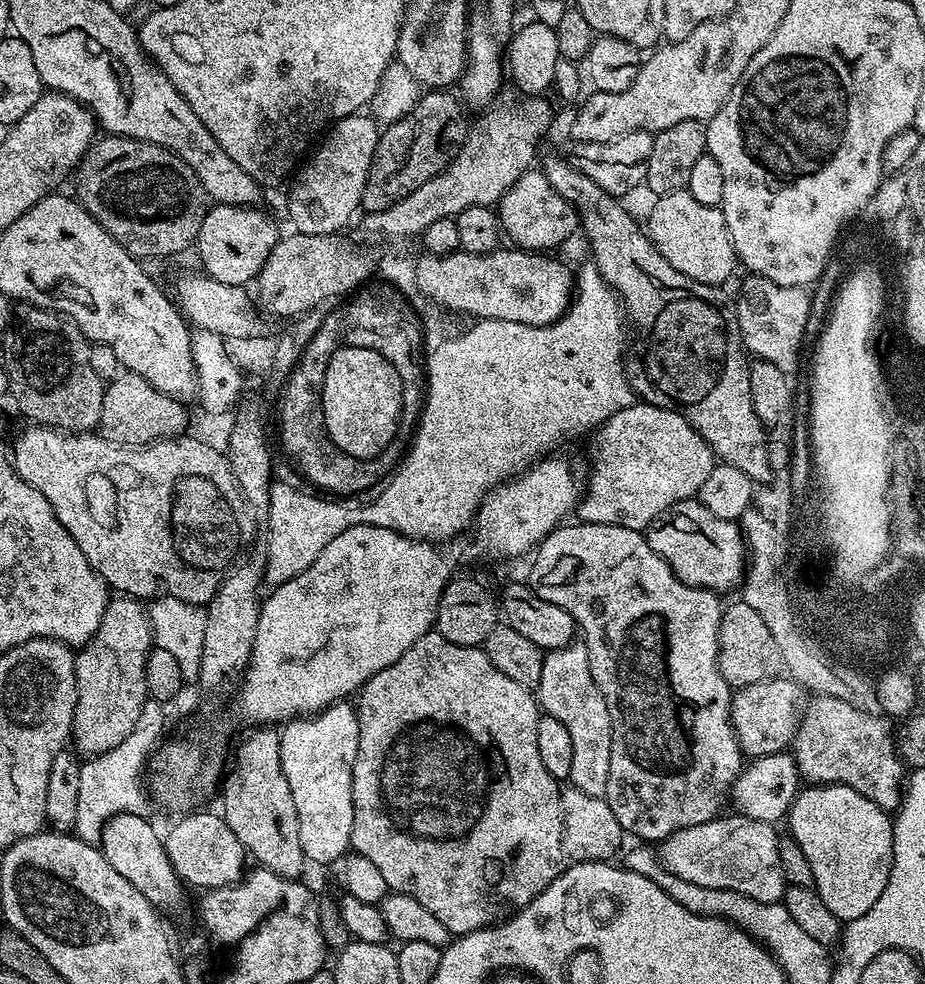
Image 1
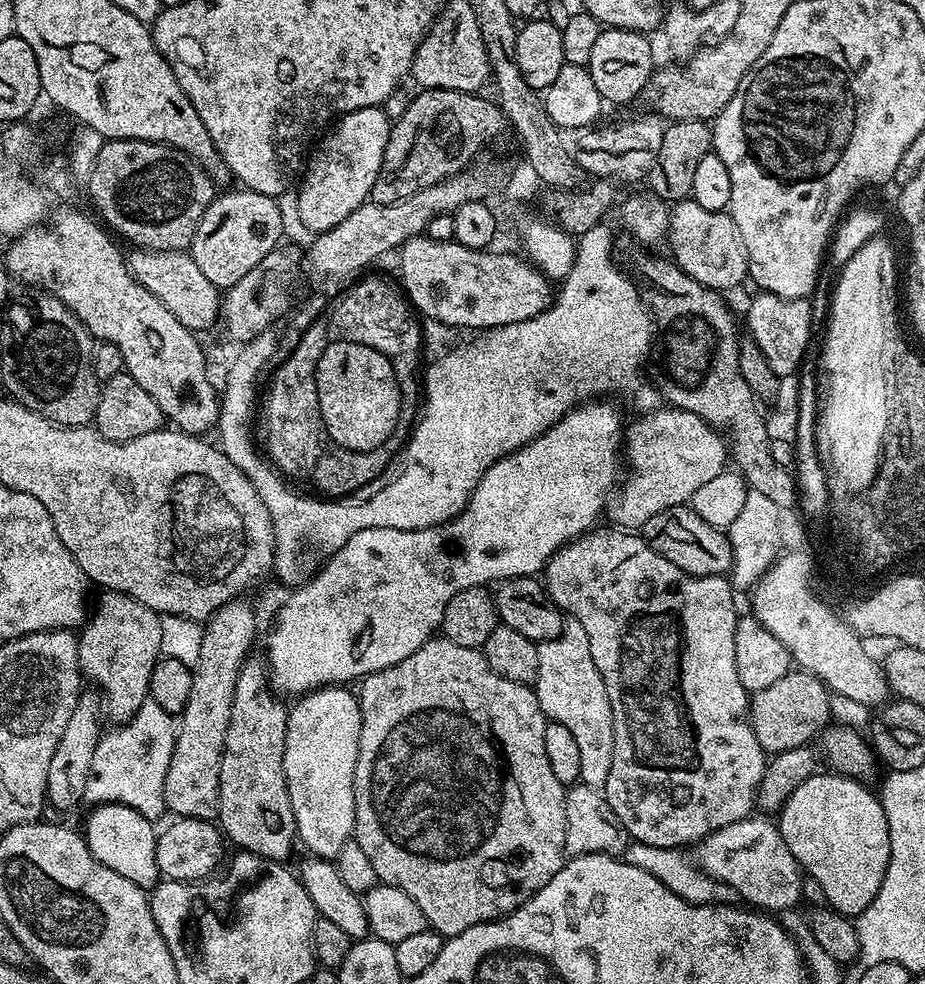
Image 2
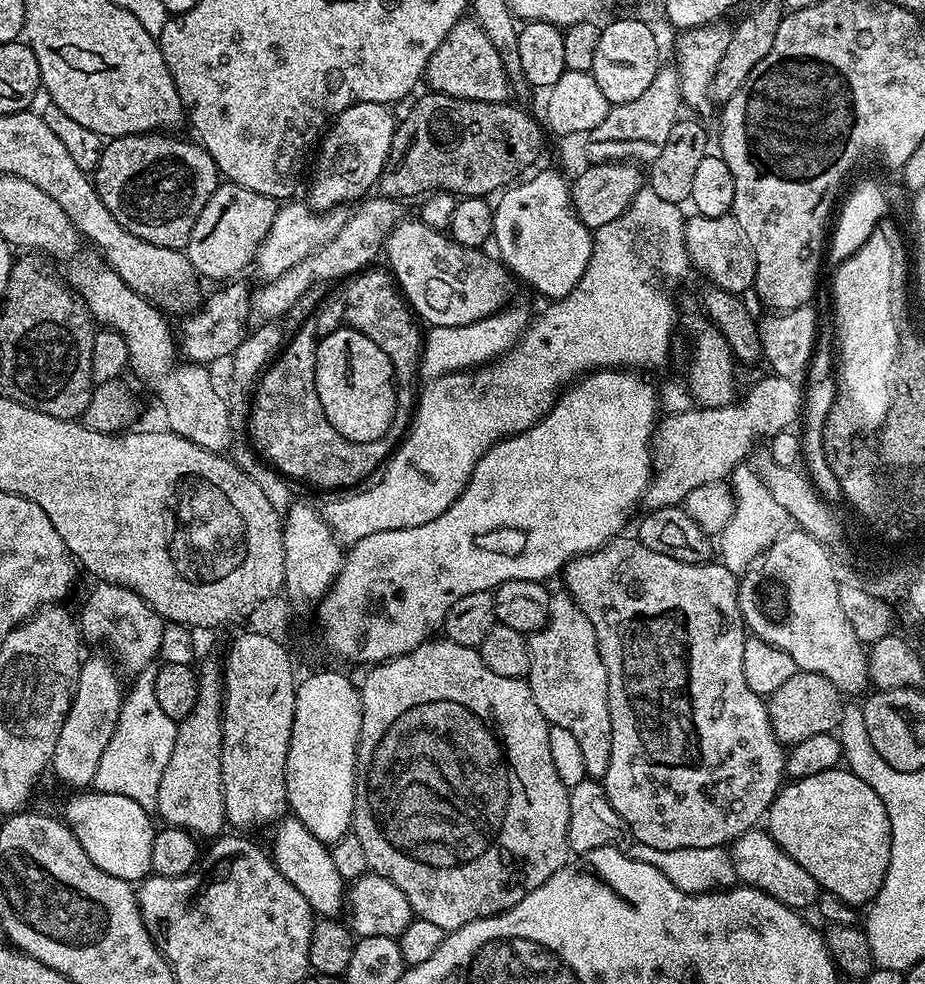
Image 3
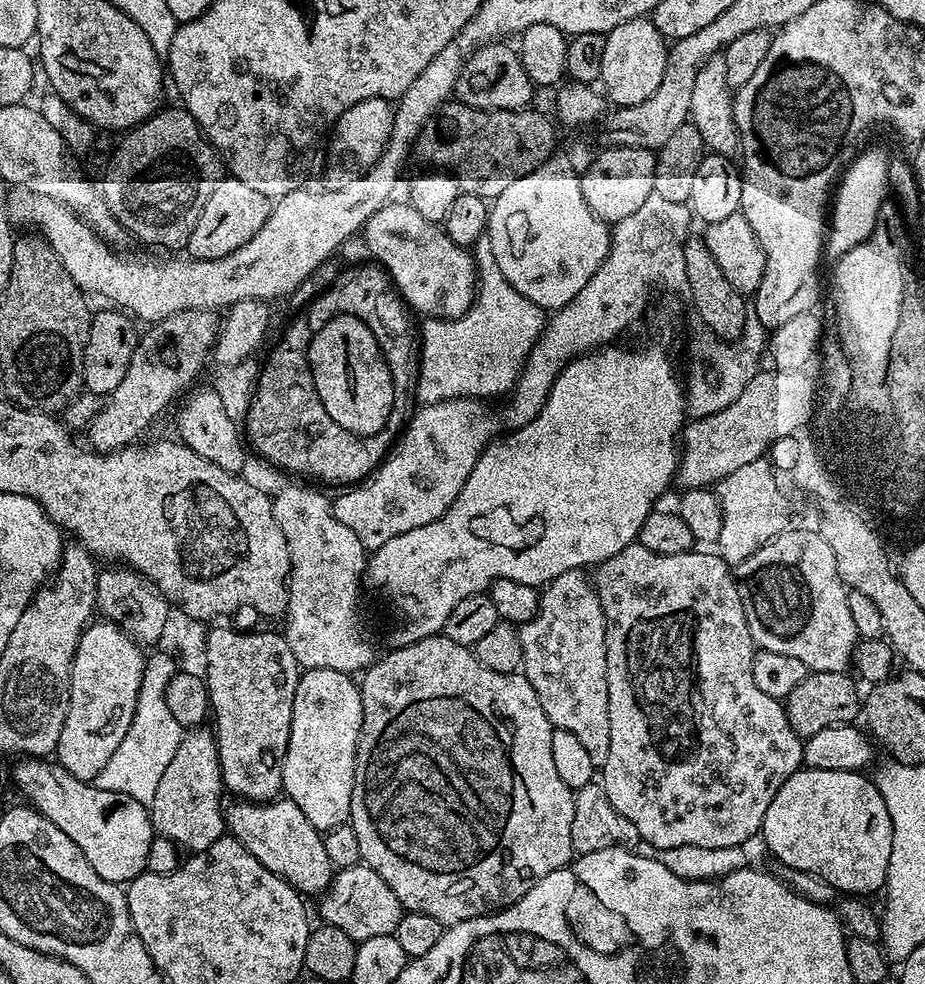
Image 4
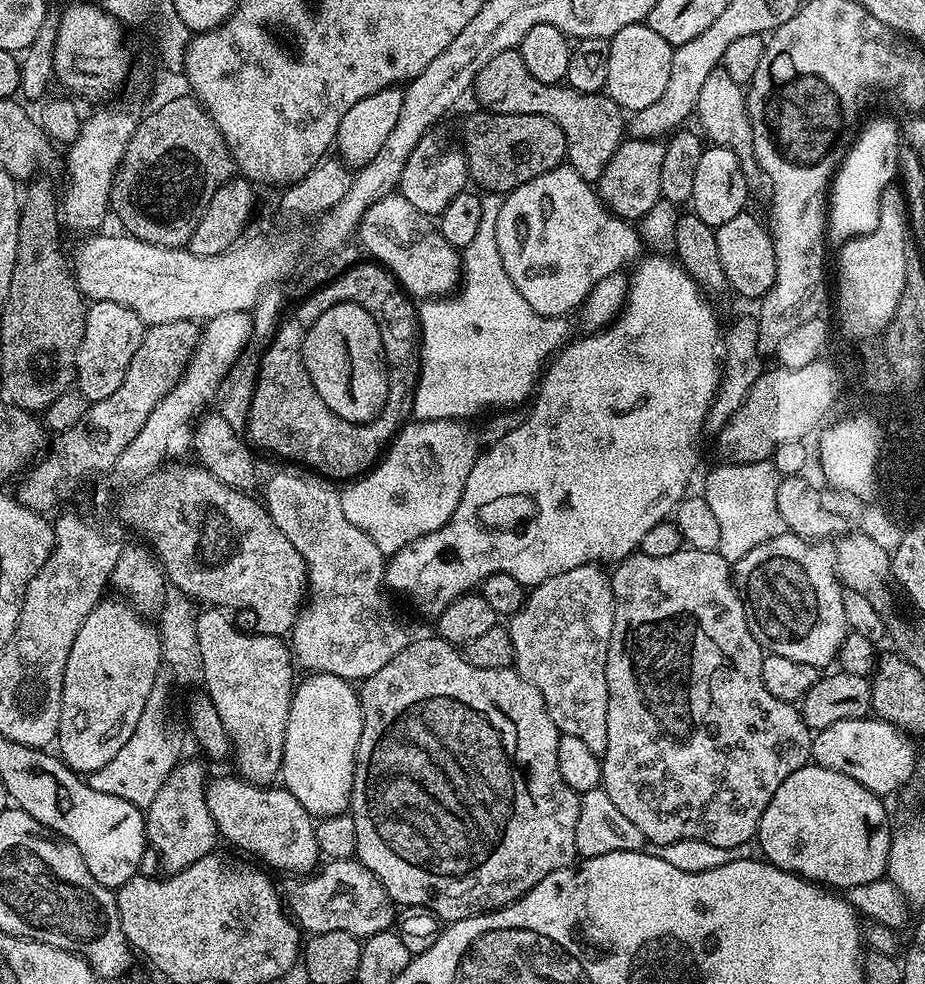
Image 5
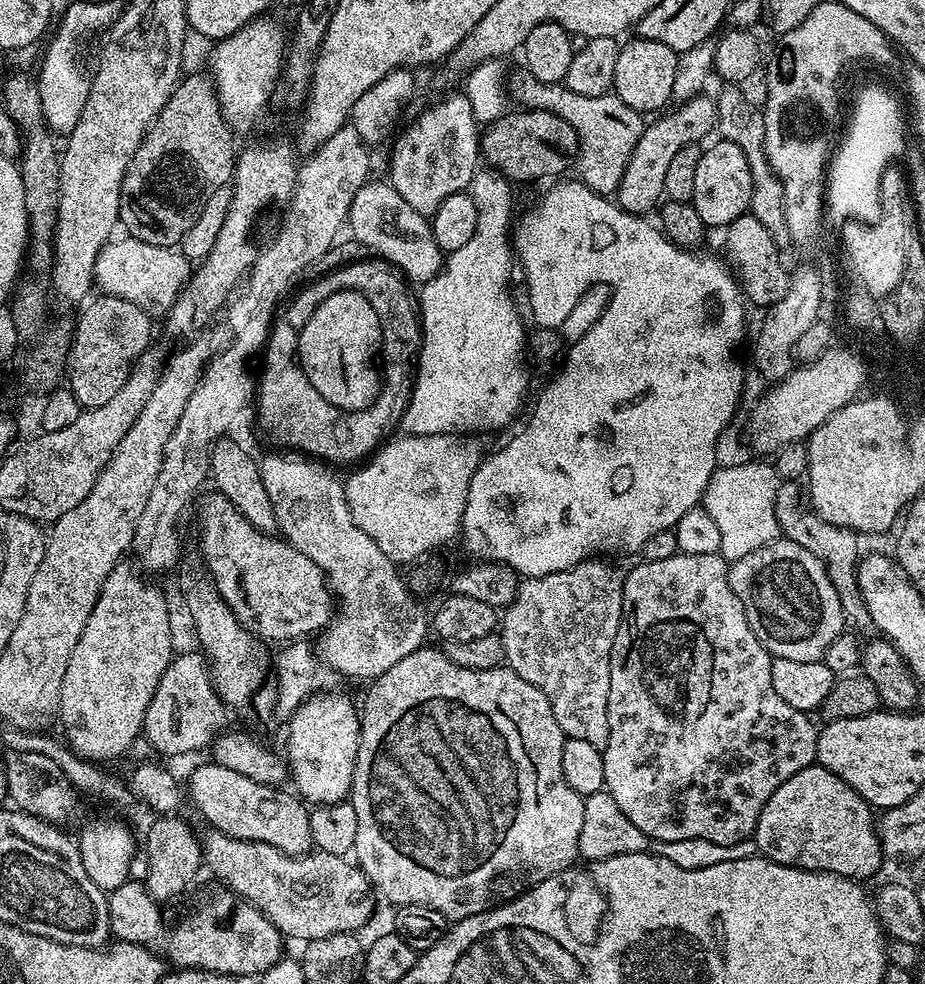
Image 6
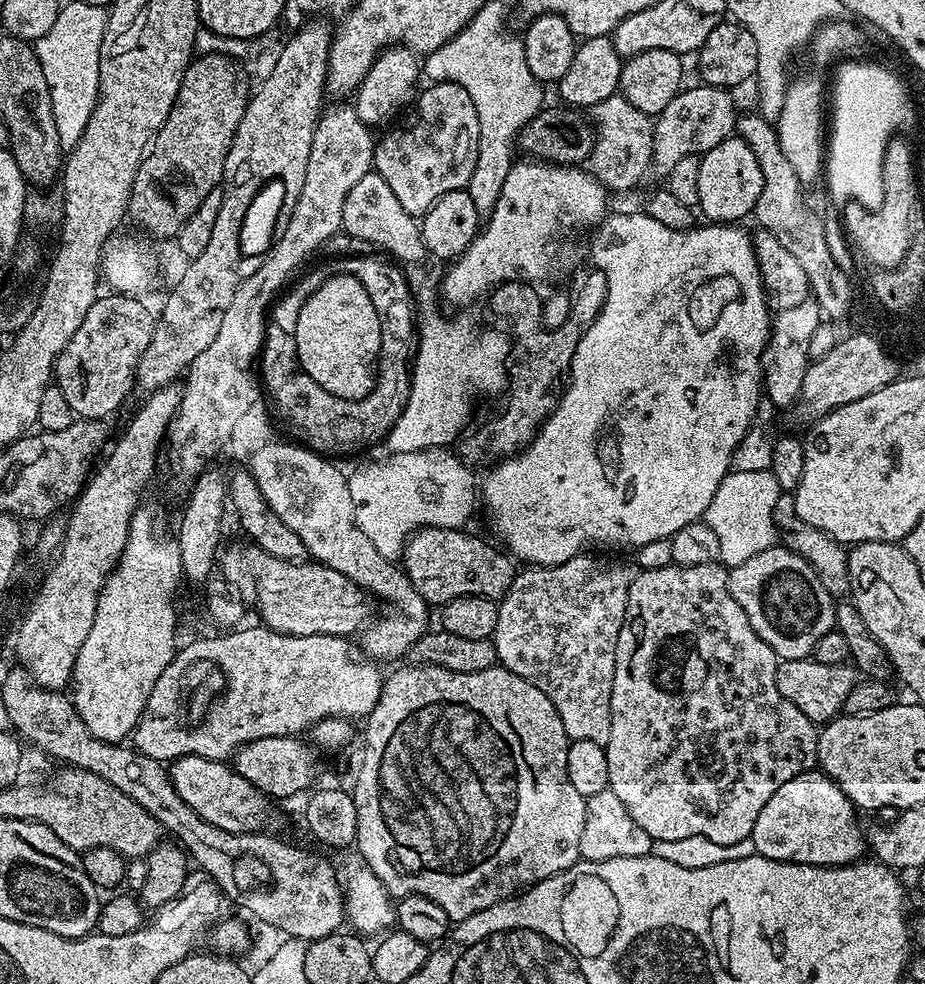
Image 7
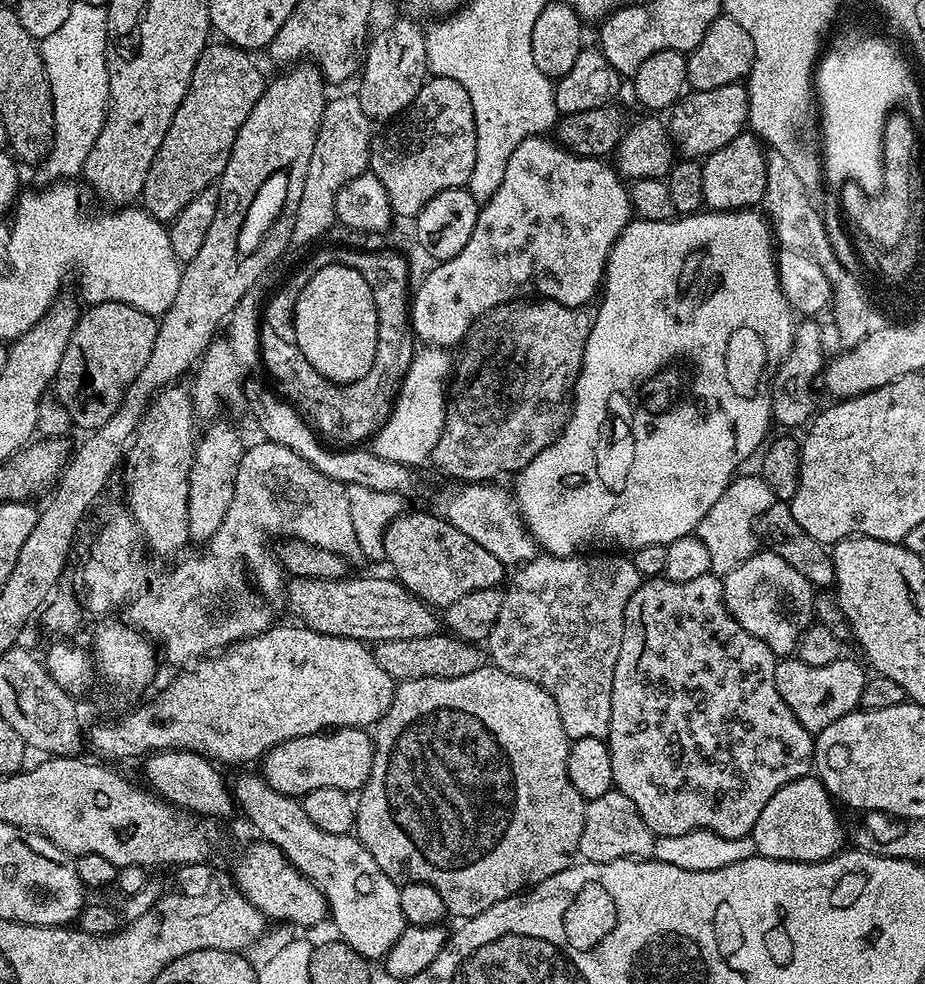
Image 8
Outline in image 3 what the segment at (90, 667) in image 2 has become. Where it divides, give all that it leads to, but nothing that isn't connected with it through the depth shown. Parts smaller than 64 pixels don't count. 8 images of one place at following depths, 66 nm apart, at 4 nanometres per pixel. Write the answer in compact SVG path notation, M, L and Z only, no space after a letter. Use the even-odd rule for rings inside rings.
M96 582L93 585L84 600L84 609L78 612L81 633L87 639L89 636L92 640L108 640L115 663L125 673L140 672L160 655L162 634L166 627L164 617L158 615L137 592L121 584Z

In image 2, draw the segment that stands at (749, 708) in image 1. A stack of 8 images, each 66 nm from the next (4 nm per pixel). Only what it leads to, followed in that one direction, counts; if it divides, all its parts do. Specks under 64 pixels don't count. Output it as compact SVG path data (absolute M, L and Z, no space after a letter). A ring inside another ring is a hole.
M790 670L778 682L758 690L750 696L752 729L765 753L775 754L803 748L829 727L828 715L832 712L830 689L813 672Z

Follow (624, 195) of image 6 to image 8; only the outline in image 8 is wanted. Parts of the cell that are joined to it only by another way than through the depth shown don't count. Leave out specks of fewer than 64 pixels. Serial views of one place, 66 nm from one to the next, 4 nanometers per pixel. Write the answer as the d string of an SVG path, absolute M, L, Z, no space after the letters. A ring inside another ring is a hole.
M737 82L705 92L689 91L676 101L670 115L670 131L675 147L679 151L681 148L683 155L688 158L709 156L714 154L714 150L722 150L726 142L734 142L734 138L738 138L749 127L747 87Z

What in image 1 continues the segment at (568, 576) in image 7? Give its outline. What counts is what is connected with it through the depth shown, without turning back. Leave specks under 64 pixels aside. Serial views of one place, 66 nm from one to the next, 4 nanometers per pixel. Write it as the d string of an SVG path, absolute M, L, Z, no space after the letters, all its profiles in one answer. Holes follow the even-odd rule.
M573 642L545 655L538 685L538 703L547 715L558 718L570 734L574 745L574 763L568 775L571 787L582 790L584 794L604 796L610 782L612 723L606 698L594 682L590 654L583 642Z

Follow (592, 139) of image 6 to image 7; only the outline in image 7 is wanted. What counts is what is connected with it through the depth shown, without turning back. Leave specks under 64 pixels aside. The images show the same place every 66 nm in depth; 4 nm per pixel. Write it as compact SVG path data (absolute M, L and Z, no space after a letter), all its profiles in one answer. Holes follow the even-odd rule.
M623 94L606 98L590 109L590 120L596 130L596 145L586 161L587 171L602 182L609 193L628 192L640 184L652 167L655 127L653 117L642 114Z

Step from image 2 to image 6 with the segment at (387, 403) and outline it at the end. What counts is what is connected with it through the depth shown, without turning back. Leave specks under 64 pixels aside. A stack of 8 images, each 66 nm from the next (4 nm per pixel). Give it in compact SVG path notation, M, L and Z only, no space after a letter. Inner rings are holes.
M354 290L330 294L330 298L319 304L314 314L310 314L306 323L298 328L296 355L300 358L306 378L310 378L310 386L314 386L314 390L318 390L320 397L330 402L332 407L341 408L344 412L368 408L376 401L382 383L382 376L378 371L378 357L381 352L380 316L374 314L374 306L370 306L370 302L366 302L366 298Z

